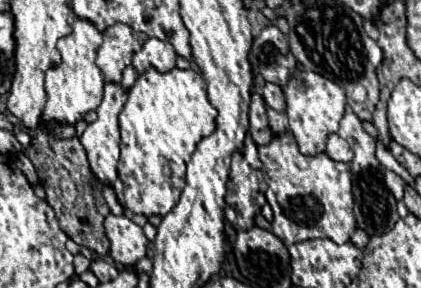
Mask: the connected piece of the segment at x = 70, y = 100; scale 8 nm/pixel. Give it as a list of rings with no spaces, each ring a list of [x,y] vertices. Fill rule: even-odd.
[[[74,19],[72,35],[58,41],[58,51],[62,55],[62,63],[56,69],[50,69],[46,75],[46,109],[42,113],[42,123],[68,123],[76,125],[84,119],[84,115],[92,109],[98,109],[102,101],[104,75],[94,63],[96,51],[102,43],[102,33],[84,19]]]

